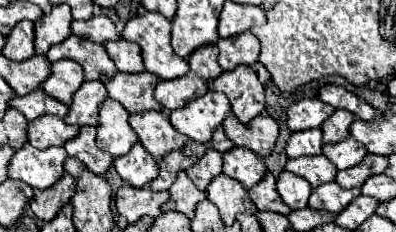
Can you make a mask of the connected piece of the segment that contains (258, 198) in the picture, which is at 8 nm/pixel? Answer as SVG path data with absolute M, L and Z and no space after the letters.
M265 173L265 177L249 189L249 197L259 211L275 211L281 215L289 215L291 211L289 207L285 207L285 203L281 203L281 197L275 189L275 177L271 173Z

